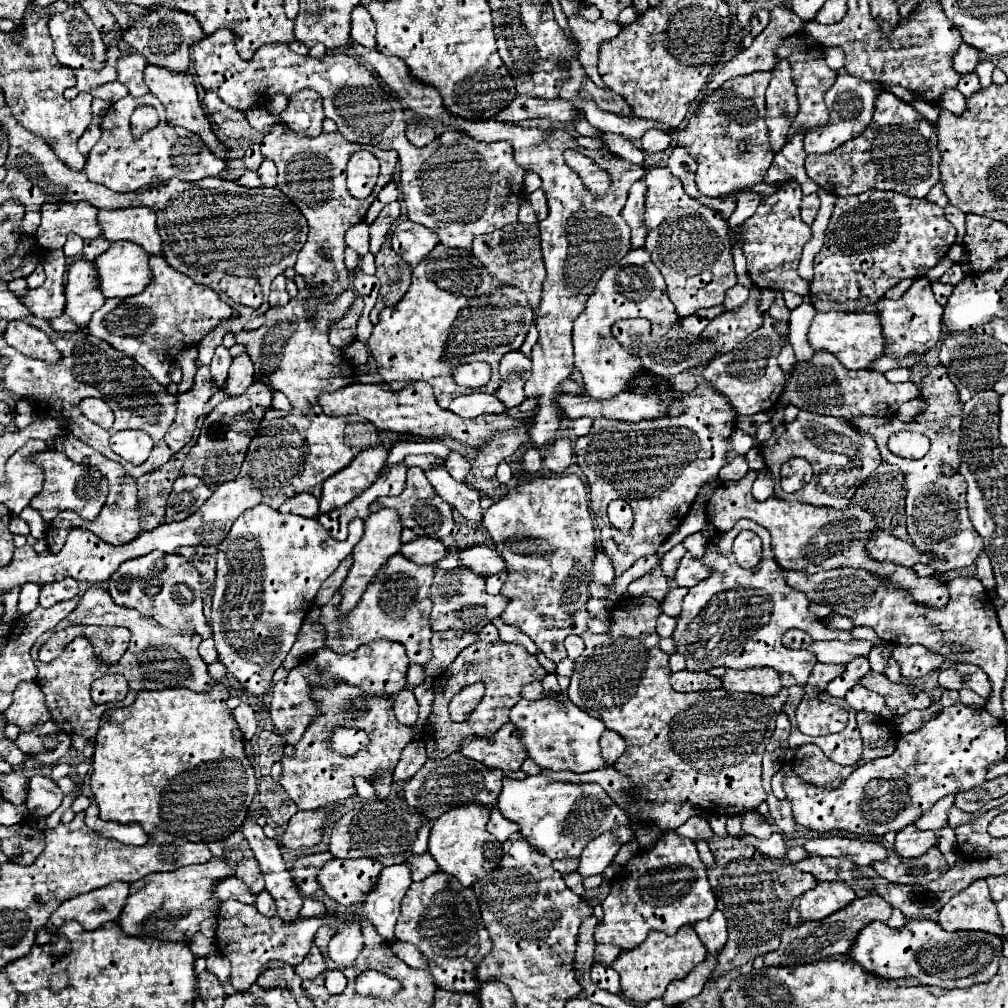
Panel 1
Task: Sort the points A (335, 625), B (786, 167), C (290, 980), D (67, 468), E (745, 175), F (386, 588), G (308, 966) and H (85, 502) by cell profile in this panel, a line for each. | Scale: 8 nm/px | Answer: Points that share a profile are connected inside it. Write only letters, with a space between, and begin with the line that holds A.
A F
B
C
D H
E
G

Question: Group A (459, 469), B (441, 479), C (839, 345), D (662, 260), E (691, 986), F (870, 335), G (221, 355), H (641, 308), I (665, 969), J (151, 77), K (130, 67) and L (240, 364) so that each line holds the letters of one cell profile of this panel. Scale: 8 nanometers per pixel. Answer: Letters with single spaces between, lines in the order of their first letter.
A
B
C F
D
E
G
H
I
J
K
L

